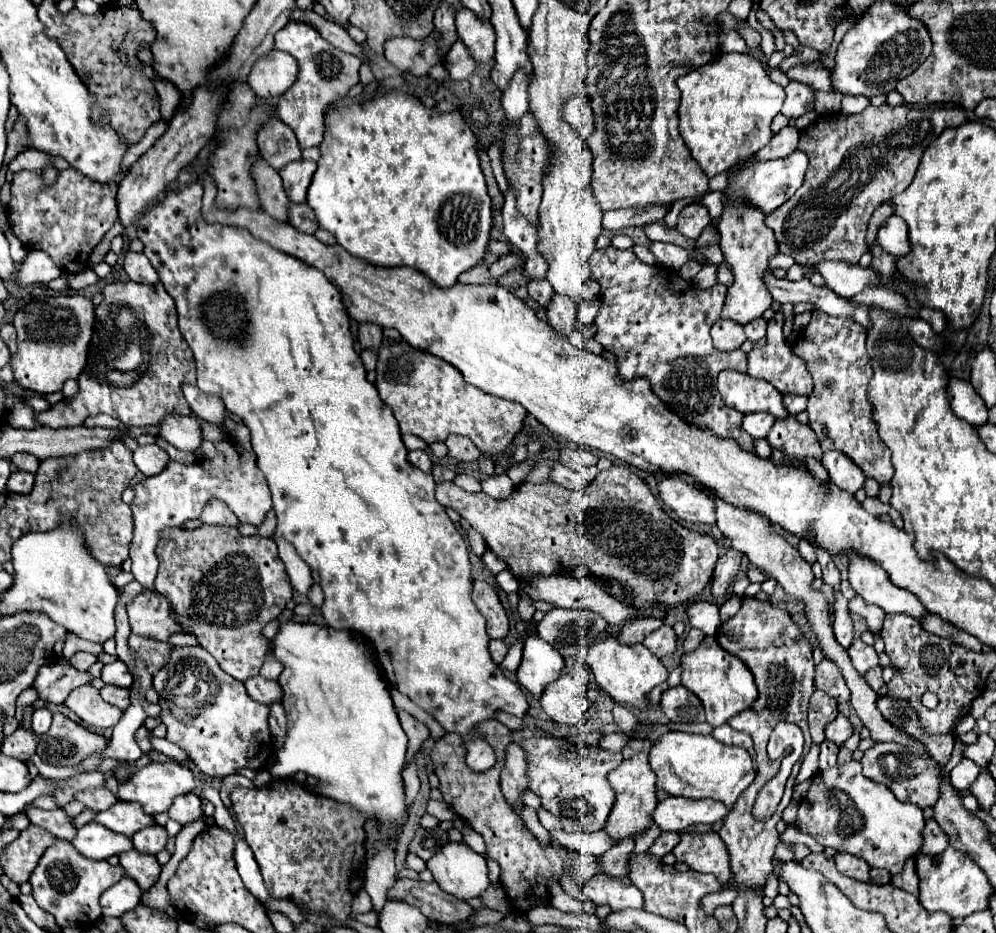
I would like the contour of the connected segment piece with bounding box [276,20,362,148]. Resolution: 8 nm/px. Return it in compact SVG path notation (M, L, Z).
M290 20L286 28L278 32L276 48L292 54L300 66L298 80L278 102L278 116L284 124L288 124L294 130L300 148L320 146L324 136L324 112L332 102L344 98L348 90L354 84L358 84L358 68L362 62L356 56L346 54L328 44L326 40L322 40L314 26L294 20Z

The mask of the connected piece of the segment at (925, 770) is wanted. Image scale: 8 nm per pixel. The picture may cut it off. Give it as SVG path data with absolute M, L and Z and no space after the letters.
M880 742L866 750L862 758L862 774L866 778L886 784L898 800L918 804L920 808L934 808L936 800L940 798L940 770L940 764L932 756L904 756L904 748L898 742Z

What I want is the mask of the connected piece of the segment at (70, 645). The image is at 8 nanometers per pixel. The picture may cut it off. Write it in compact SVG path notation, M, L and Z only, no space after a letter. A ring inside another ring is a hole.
M68 632L66 640L64 640L64 658L68 660L68 658L70 658L74 652L78 652L78 650L86 650L86 652L92 652L92 654L100 654L100 652L102 652L102 646L90 644L90 642L86 642L86 640L82 640L82 638L76 638L74 634Z

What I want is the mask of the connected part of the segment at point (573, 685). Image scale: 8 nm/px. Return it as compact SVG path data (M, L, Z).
M578 664L574 670L562 674L558 680L546 686L540 698L542 710L558 724L578 726L590 708L586 698L586 684L588 668Z

